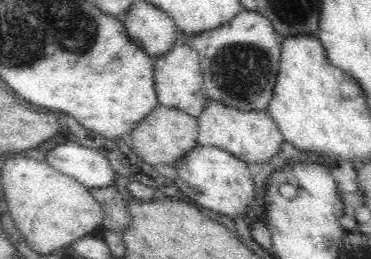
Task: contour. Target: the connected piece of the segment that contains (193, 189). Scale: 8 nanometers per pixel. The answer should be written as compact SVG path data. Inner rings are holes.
M195 145L177 163L173 163L173 168L177 172L175 184L203 211L211 210L231 219L235 215L243 217L256 197L252 166L218 147Z

